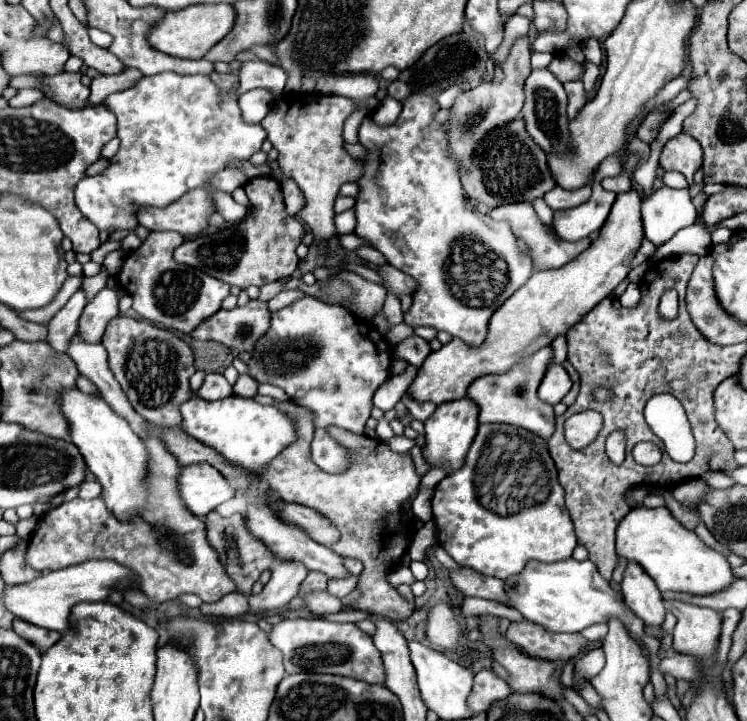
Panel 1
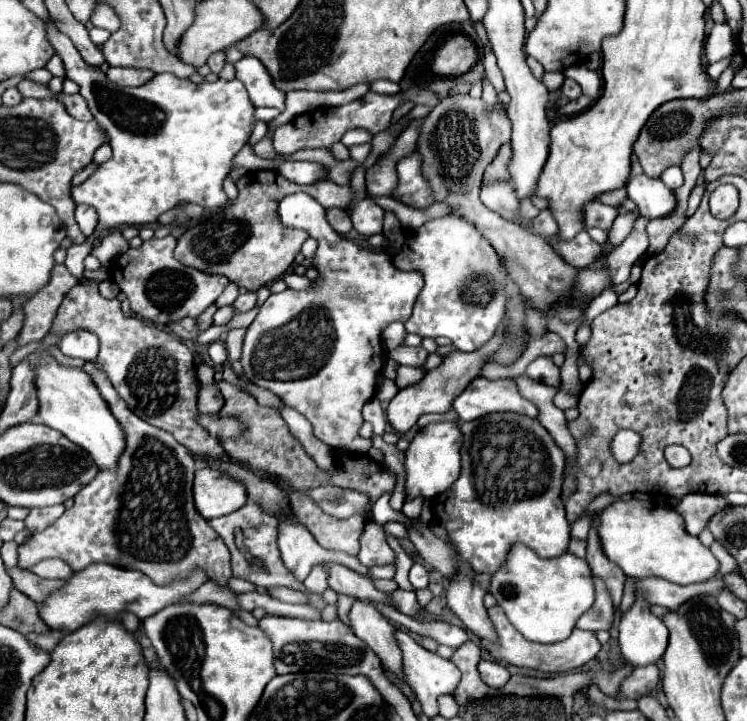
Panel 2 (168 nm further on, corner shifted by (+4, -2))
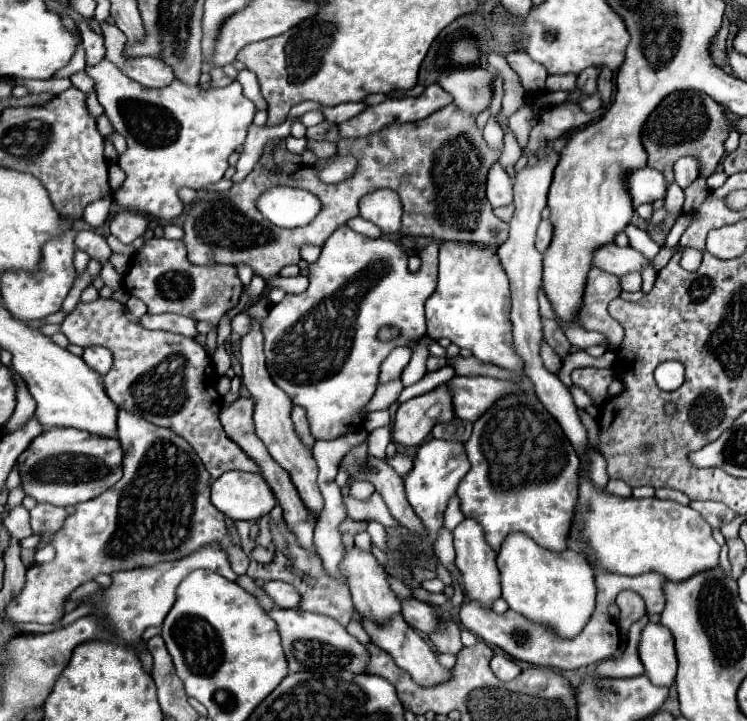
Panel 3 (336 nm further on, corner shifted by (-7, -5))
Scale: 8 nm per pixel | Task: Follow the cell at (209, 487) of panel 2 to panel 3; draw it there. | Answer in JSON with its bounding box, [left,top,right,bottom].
[212,471,278,519]

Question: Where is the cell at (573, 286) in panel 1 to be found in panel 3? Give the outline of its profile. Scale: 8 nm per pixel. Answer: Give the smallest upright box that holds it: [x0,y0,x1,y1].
[392,385,454,447]

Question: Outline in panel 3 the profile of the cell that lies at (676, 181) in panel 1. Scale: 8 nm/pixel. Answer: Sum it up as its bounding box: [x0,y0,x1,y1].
[674,157,700,189]

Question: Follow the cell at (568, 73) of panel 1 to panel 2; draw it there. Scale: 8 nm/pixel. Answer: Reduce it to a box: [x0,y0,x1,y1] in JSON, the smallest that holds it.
[543,72,565,90]

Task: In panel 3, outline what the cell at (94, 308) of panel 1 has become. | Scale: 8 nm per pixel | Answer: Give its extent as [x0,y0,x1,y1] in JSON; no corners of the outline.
[82,347,112,375]

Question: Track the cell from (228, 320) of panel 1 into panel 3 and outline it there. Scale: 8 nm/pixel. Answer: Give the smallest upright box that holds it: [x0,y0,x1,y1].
[140,313,196,337]

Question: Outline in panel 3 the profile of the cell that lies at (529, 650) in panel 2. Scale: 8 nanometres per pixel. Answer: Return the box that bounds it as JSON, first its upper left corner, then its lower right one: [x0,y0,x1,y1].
[460,573,666,671]

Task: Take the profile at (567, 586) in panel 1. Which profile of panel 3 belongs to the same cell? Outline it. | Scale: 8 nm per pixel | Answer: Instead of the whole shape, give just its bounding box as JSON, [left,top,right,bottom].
[496,533,596,637]

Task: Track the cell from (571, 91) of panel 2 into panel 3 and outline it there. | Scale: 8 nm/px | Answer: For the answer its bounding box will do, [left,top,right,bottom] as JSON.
[578,67,602,95]

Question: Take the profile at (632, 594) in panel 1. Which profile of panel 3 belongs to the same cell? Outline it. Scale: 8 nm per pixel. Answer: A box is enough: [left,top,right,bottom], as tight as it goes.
[638,623,676,687]

